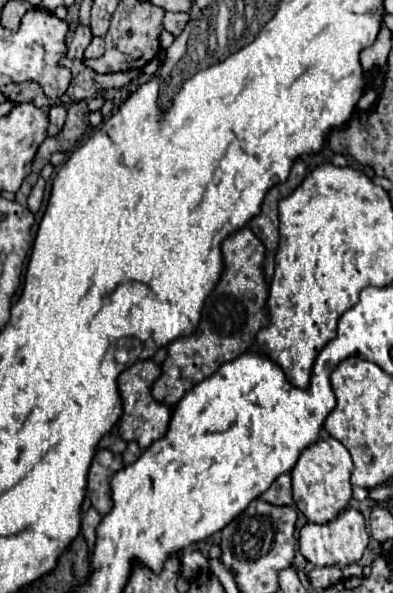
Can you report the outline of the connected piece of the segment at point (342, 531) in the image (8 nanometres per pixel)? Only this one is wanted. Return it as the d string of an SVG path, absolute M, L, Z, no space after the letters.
M344 509L334 521L324 523L324 525L316 525L316 523L306 523L300 529L300 553L316 567L326 567L326 565L336 565L336 567L346 567L356 563L366 545L368 545L368 533L366 533L366 521L362 517L360 511L356 509Z

